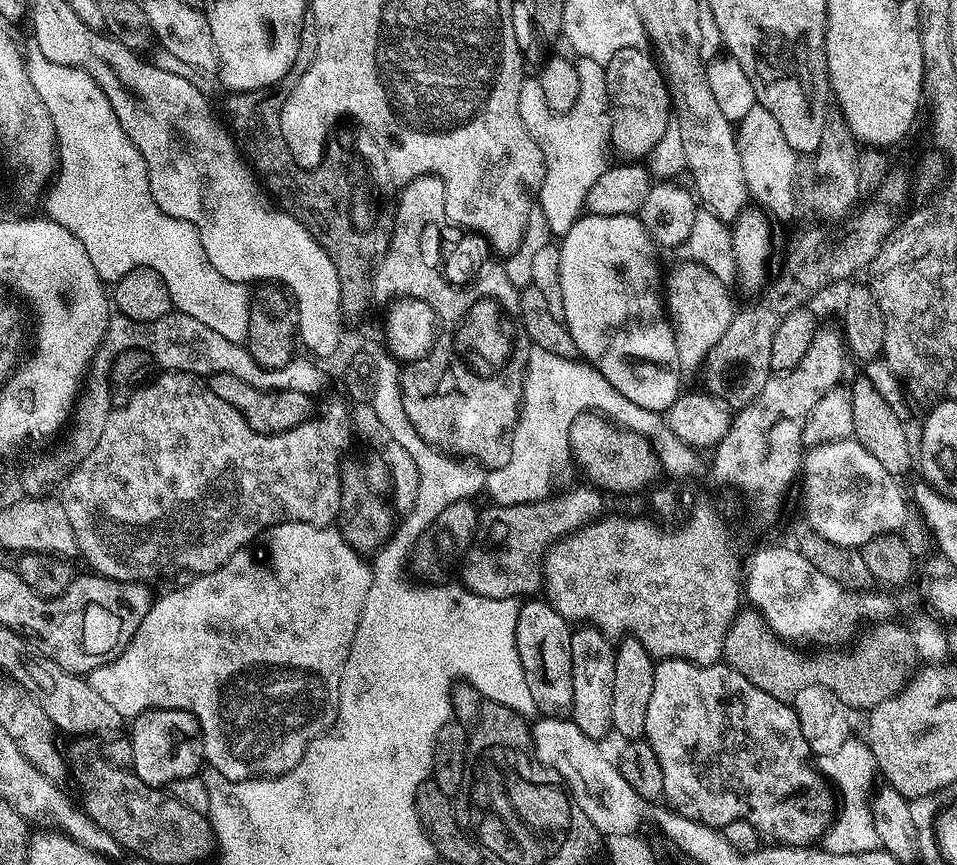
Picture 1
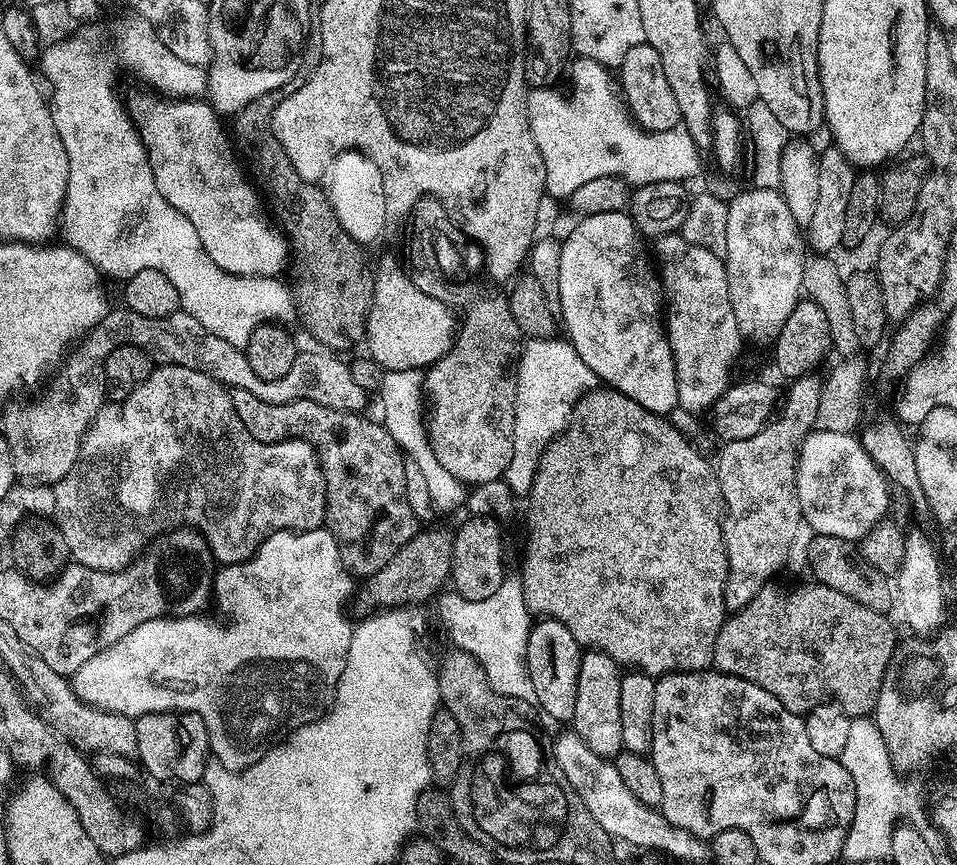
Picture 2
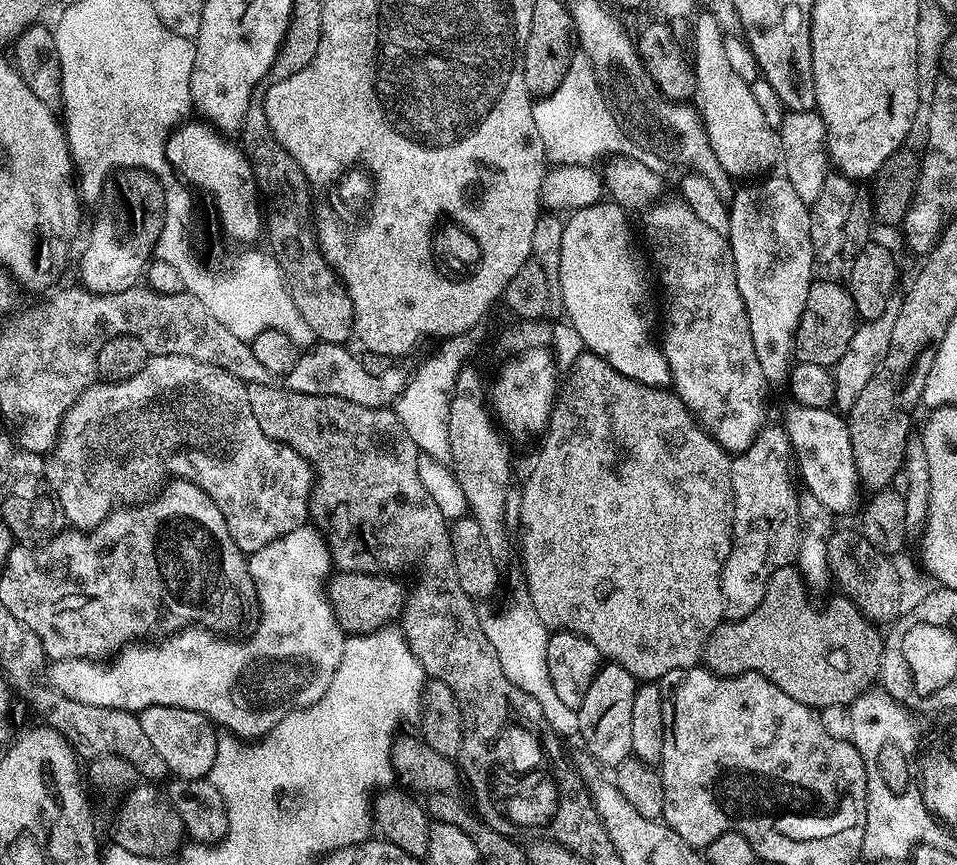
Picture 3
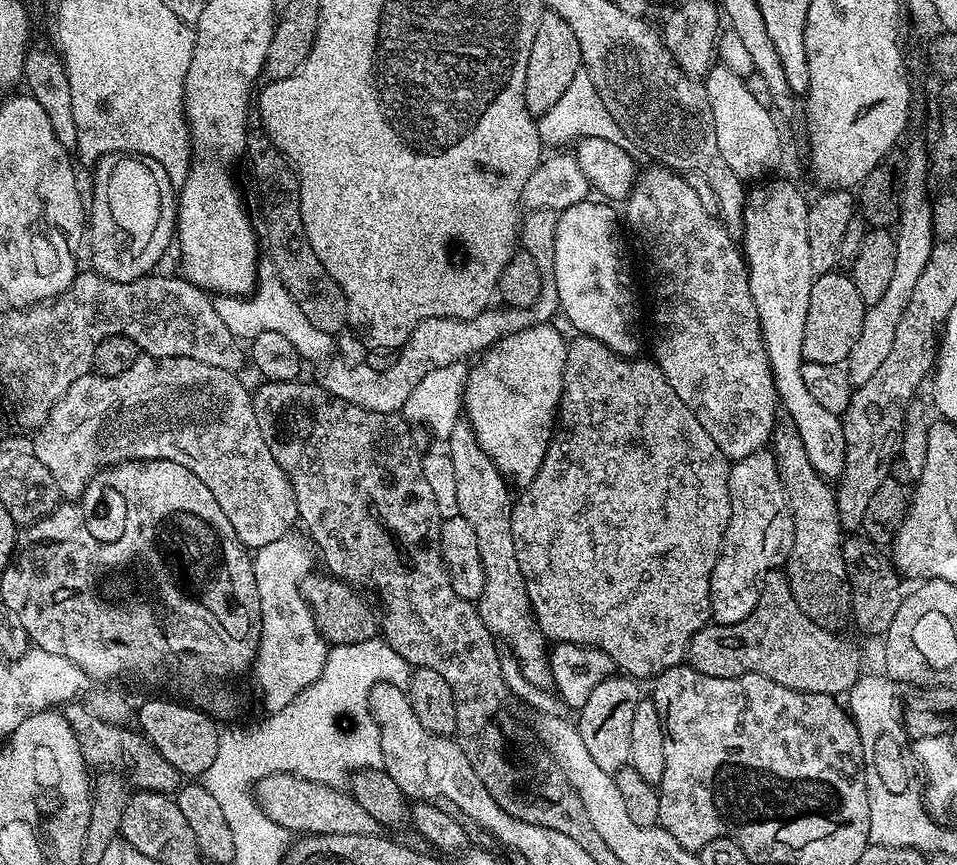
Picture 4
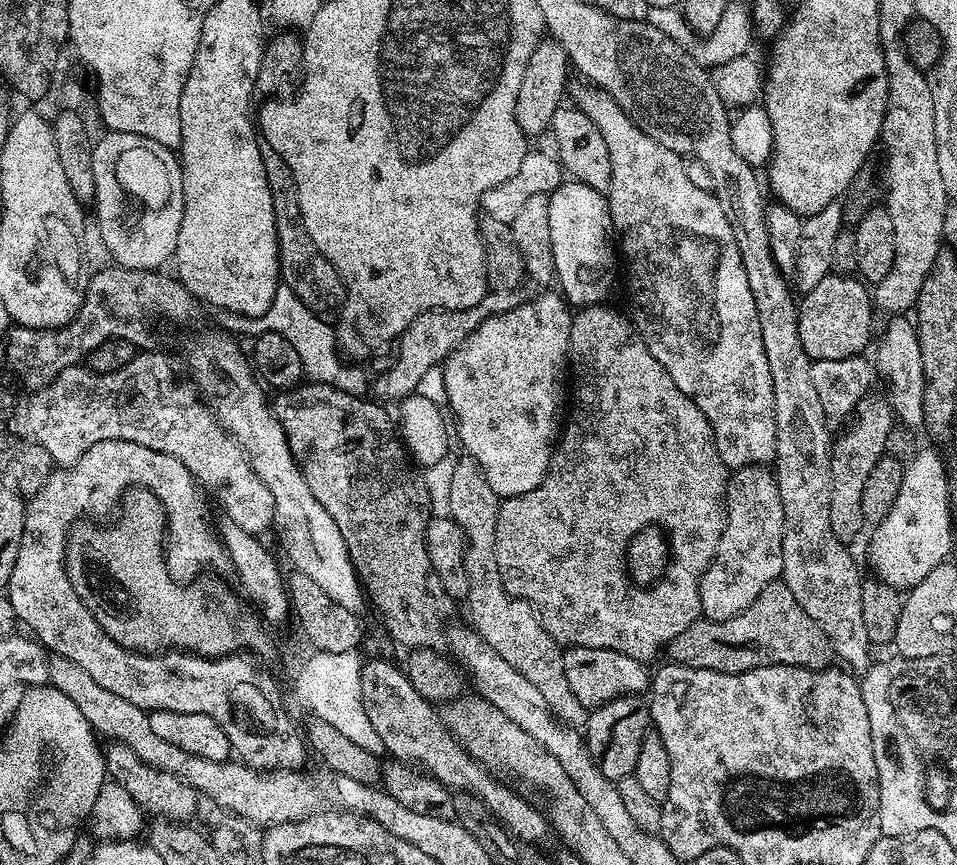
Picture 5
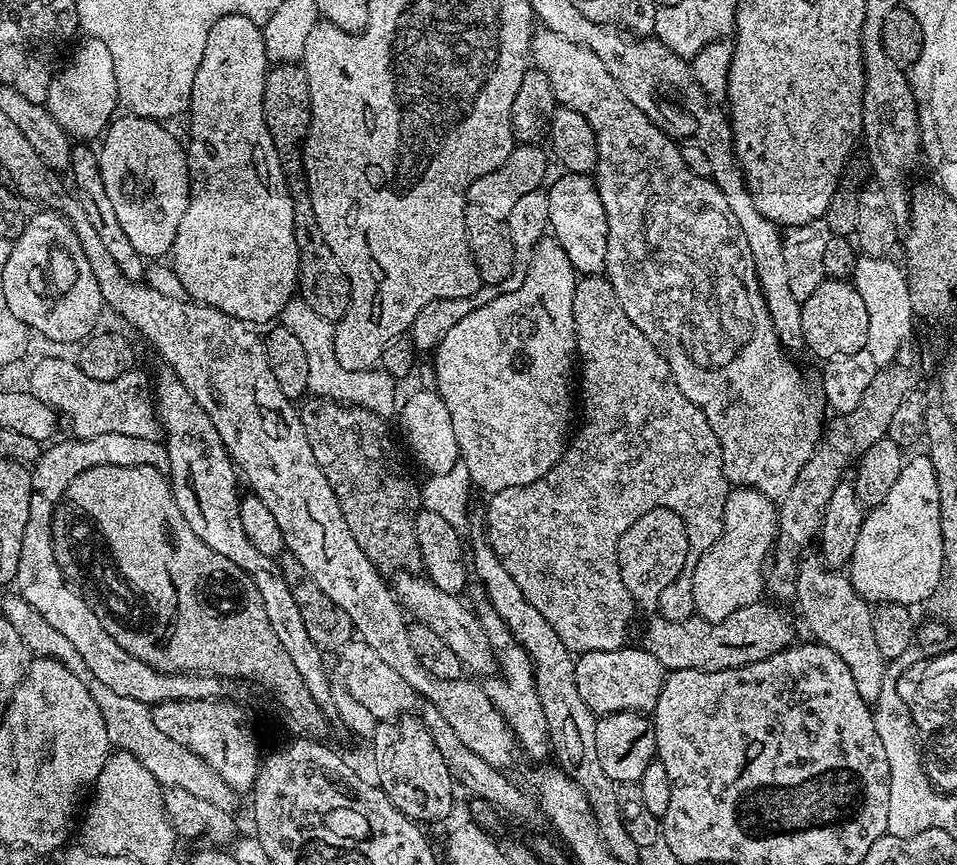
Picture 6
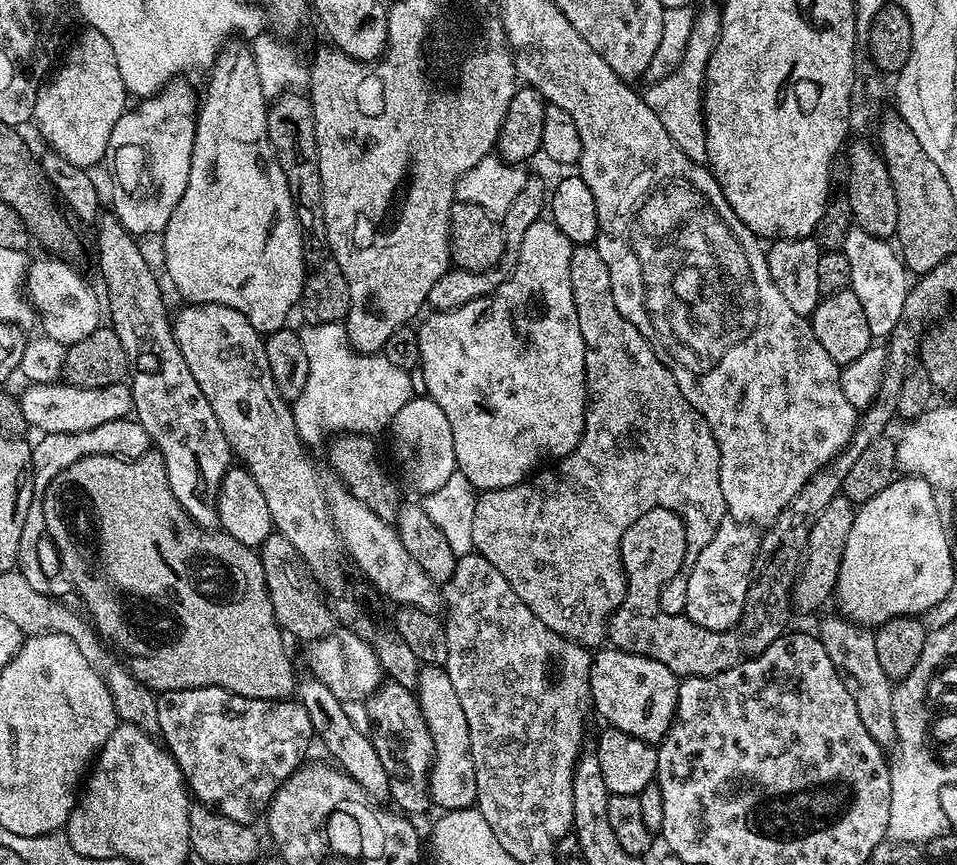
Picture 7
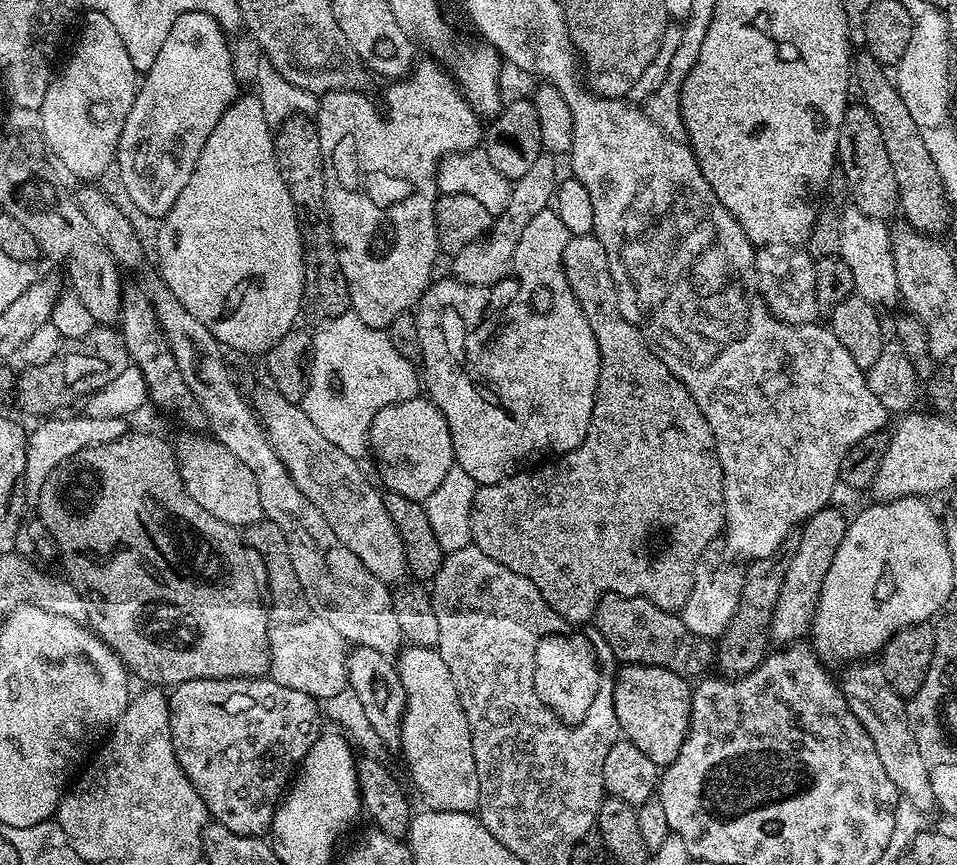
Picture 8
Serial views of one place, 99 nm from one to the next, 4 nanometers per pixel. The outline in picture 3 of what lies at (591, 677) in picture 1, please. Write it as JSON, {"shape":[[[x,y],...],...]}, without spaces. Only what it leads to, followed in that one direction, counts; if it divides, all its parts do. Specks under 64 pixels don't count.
{"shape":[[[611,662],[601,663],[596,677],[590,682],[590,690],[586,690],[586,698],[582,698],[582,706],[578,709],[580,717],[579,739],[584,739],[588,752],[600,764],[614,766],[632,755],[630,742],[630,713],[634,706],[634,694],[638,682],[622,666]]]}

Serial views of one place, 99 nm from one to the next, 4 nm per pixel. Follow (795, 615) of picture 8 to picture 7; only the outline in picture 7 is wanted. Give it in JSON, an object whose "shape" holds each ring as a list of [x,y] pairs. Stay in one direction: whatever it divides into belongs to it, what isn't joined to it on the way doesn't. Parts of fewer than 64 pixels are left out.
{"shape":[[[841,494],[833,498],[814,522],[807,551],[803,555],[803,565],[793,586],[792,607],[797,613],[816,612],[827,600],[829,603],[833,599],[838,570],[842,566],[842,554],[846,554],[846,538],[850,538],[850,526],[855,517],[856,508],[852,501]]]}

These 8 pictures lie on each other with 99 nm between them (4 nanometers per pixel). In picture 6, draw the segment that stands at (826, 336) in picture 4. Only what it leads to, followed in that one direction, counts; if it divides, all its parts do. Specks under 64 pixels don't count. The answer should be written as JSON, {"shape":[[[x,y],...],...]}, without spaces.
{"shape":[[[825,278],[814,294],[801,303],[800,313],[804,348],[812,351],[818,361],[825,362],[836,356],[854,354],[855,351],[867,349],[870,318],[866,315],[862,294],[858,294],[856,285],[848,280]]]}

